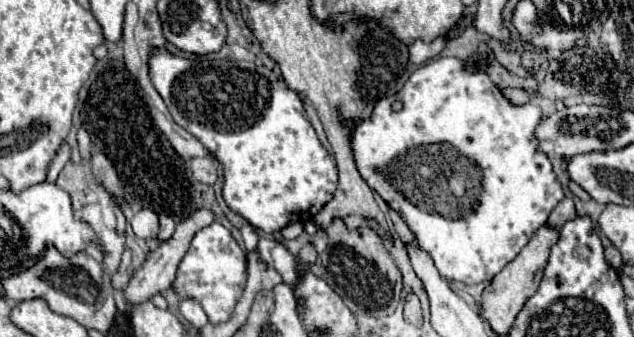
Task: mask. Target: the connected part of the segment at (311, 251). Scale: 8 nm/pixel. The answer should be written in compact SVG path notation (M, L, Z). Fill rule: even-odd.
M307 243L307 247L301 249L297 261L299 261L299 271L305 267L303 263L313 263L317 259L317 251L315 251L315 245L313 243Z

